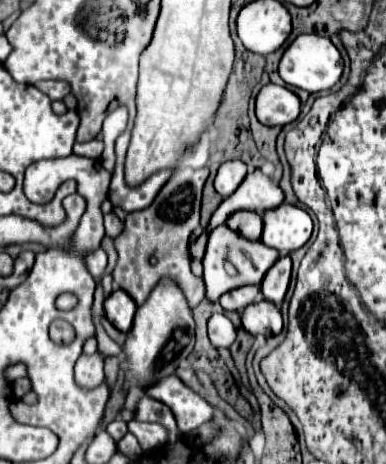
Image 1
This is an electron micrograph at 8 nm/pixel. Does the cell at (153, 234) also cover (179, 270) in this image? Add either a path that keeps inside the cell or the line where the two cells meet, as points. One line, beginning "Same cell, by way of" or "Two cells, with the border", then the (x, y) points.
Same cell, by way of (180, 267)

